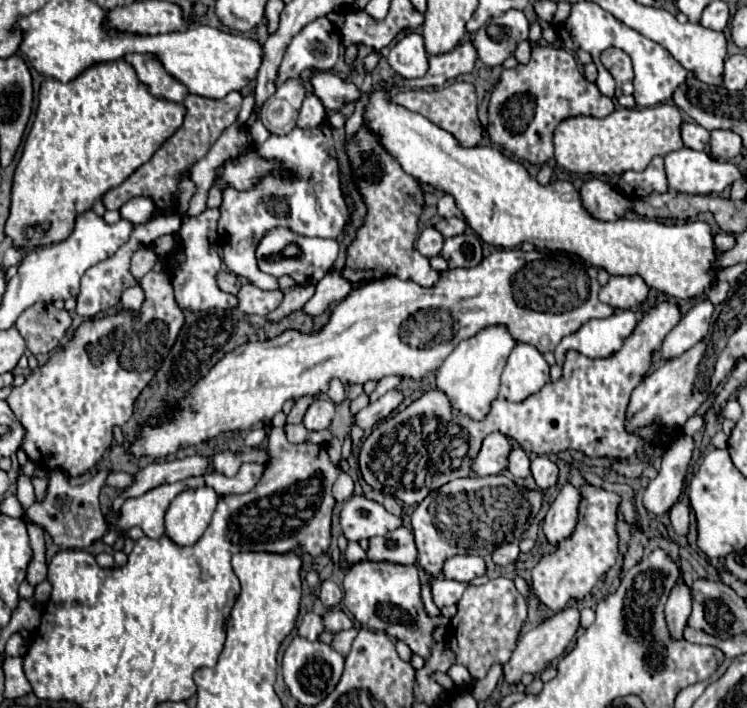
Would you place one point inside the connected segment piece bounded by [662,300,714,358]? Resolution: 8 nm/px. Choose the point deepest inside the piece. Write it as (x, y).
(692, 328)

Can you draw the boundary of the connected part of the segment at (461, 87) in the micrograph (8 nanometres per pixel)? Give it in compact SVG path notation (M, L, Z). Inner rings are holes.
M454 82L442 90L404 90L392 96L392 100L412 112L418 112L438 124L440 128L452 132L462 146L478 146L482 142L482 124L478 120L476 90L472 84Z

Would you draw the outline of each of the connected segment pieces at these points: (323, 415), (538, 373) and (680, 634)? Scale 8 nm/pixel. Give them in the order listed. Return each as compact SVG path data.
M316 398L304 416L304 426L308 430L326 430L330 428L332 416L334 416L334 402L328 398Z
M516 344L502 372L500 396L510 402L522 402L550 382L550 366L530 344Z
M680 580L666 602L666 624L670 630L672 640L682 640L684 638L684 628L688 626L688 618L692 614L690 606L690 588Z

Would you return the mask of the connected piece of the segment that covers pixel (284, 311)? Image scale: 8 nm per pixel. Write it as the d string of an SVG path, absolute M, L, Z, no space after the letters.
M306 284L306 286L298 286L298 288L294 288L294 290L286 292L282 304L280 304L276 310L268 312L268 314L266 314L266 320L268 320L268 322L280 322L282 318L290 316L292 312L298 312L298 310L314 296L314 290L316 290L314 284Z

